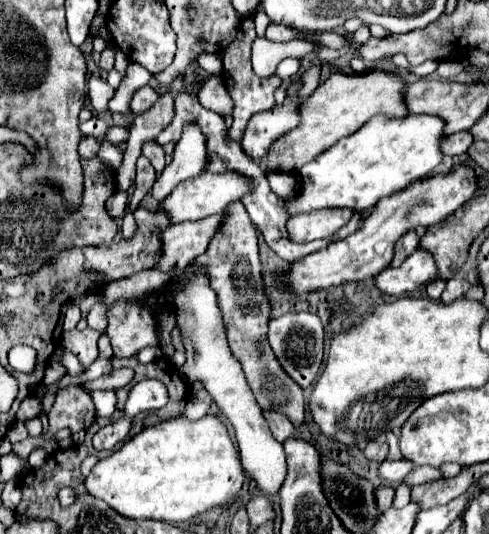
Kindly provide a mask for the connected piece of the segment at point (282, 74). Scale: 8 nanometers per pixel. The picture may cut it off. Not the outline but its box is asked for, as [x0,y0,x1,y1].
[275,58,300,80]

